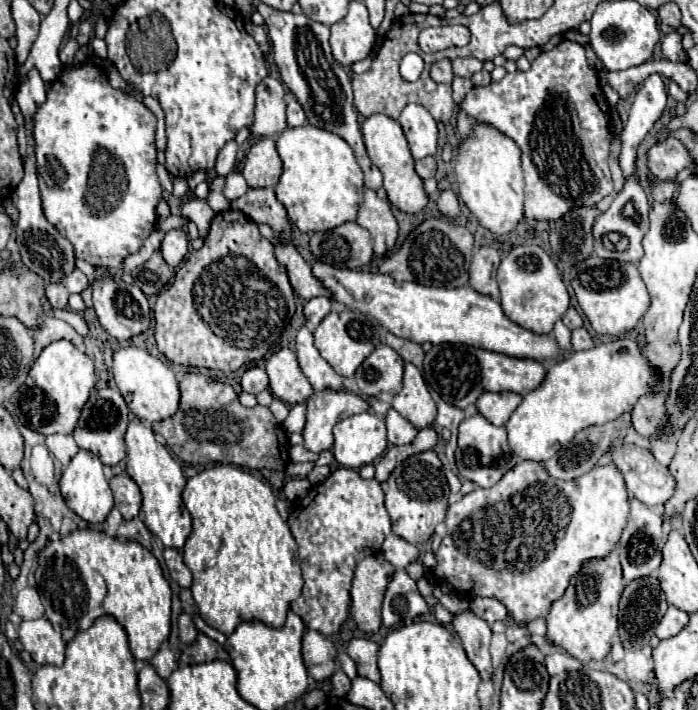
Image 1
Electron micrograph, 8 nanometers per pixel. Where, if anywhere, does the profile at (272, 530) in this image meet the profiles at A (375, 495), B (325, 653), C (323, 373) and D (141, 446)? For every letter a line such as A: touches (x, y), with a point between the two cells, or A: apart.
A: touches (296, 563)
B: apart
C: apart
D: touches (187, 512)

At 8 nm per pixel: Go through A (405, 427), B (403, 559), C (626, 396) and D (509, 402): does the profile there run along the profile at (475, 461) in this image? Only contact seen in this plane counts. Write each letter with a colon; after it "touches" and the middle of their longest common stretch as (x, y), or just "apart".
A: apart
B: apart
C: touches (509, 445)
D: touches (487, 419)

